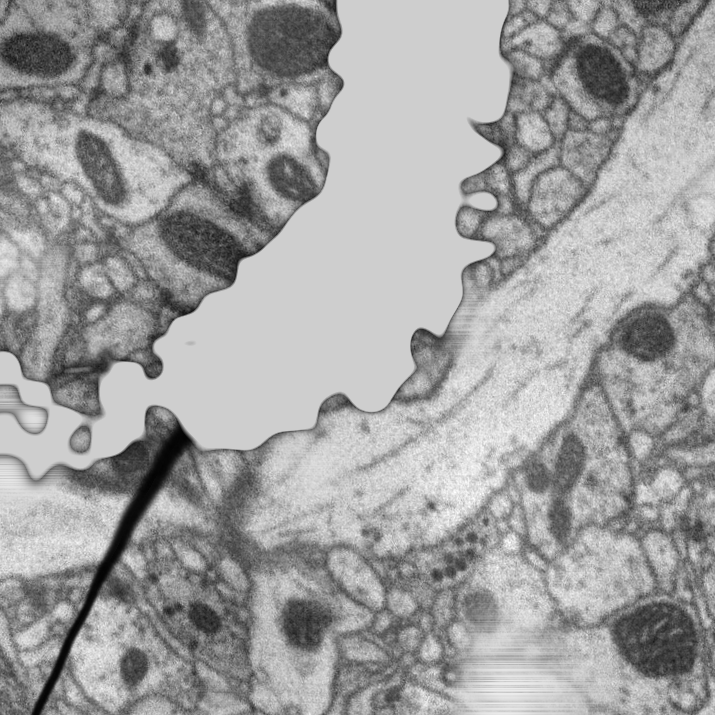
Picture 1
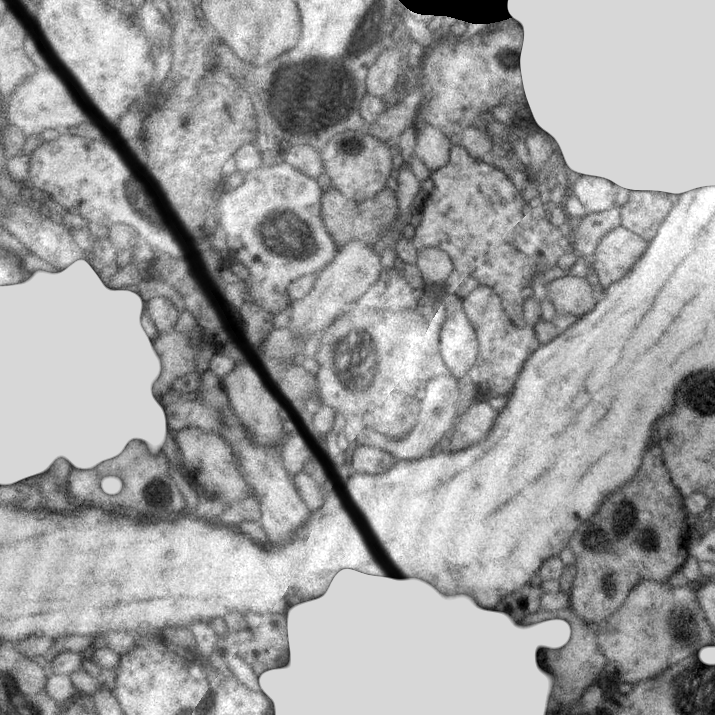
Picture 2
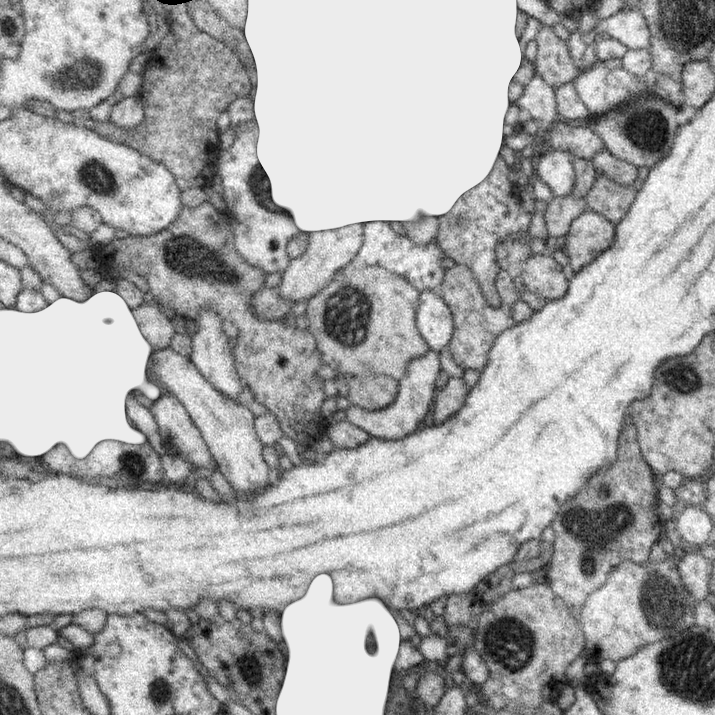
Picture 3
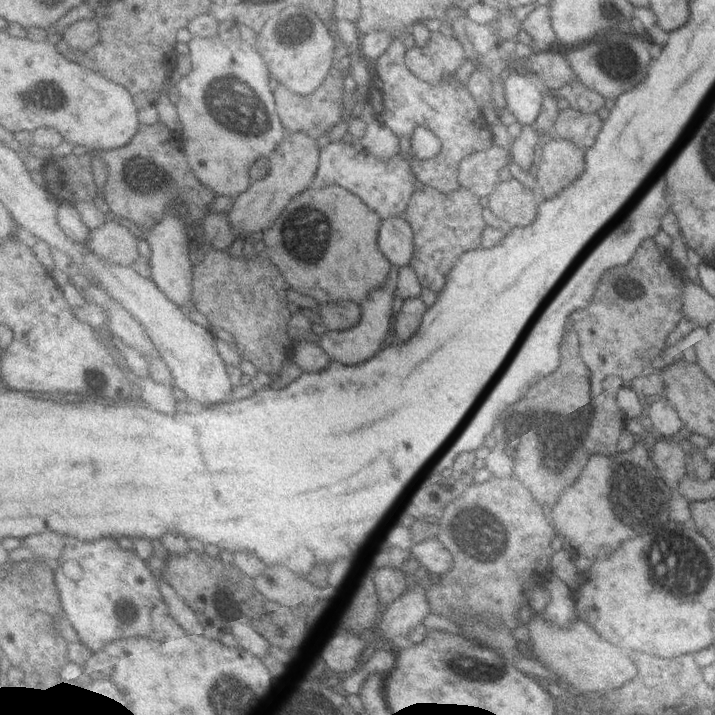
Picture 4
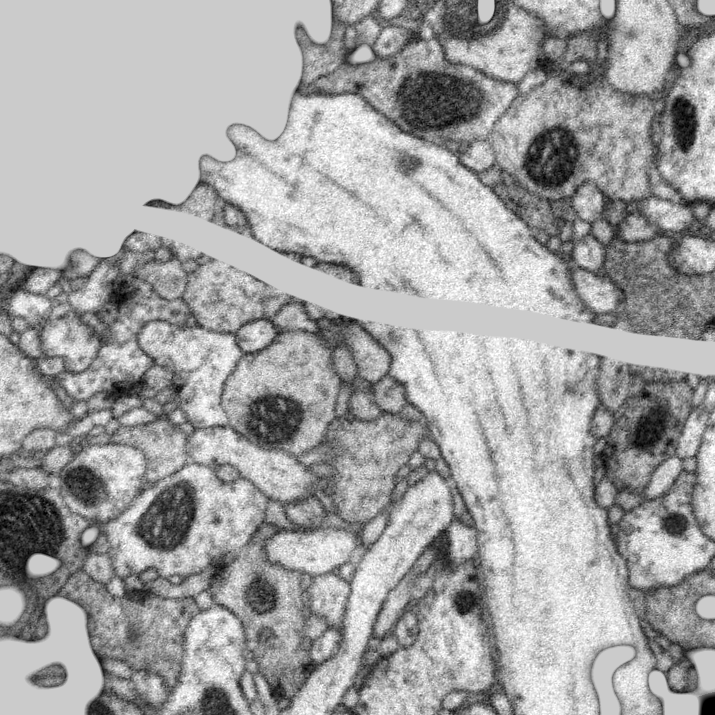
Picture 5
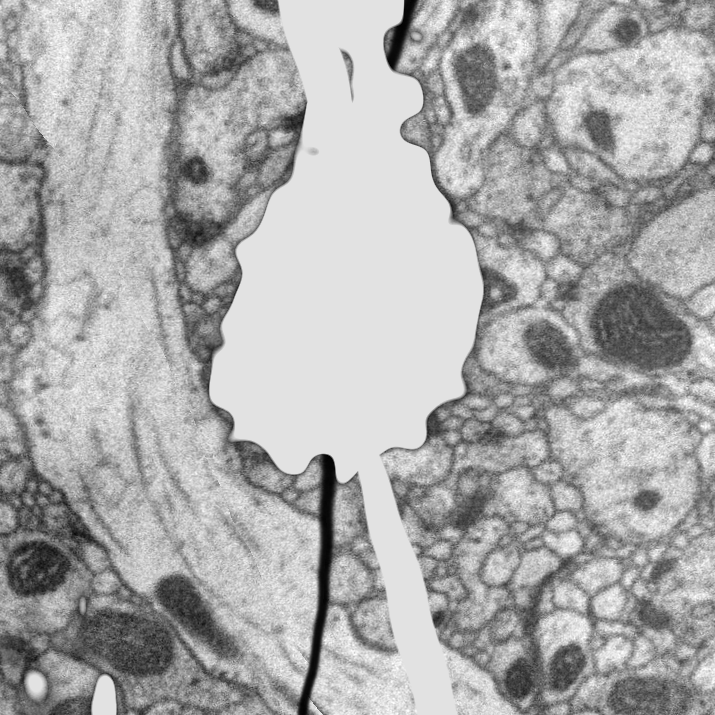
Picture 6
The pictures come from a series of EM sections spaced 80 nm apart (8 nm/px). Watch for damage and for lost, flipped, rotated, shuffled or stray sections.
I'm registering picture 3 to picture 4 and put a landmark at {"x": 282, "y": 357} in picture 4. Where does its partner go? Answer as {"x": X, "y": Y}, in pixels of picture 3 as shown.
{"x": 320, "y": 434}

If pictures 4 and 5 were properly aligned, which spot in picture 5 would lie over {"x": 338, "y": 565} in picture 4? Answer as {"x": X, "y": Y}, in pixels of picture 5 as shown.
{"x": 581, "y": 308}

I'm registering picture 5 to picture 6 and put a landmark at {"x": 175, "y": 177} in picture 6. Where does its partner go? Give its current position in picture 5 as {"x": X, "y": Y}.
{"x": 478, "y": 585}

